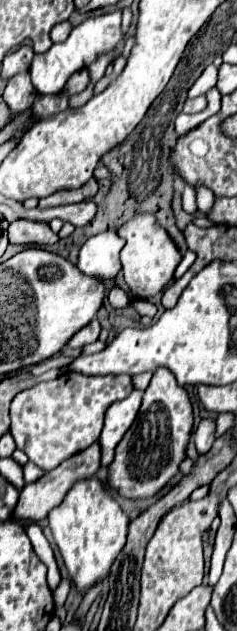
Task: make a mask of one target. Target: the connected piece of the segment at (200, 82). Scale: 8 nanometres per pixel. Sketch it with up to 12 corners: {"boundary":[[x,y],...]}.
{"boundary":[[209,65],[189,89],[189,97],[205,95],[217,83],[217,67]]}

